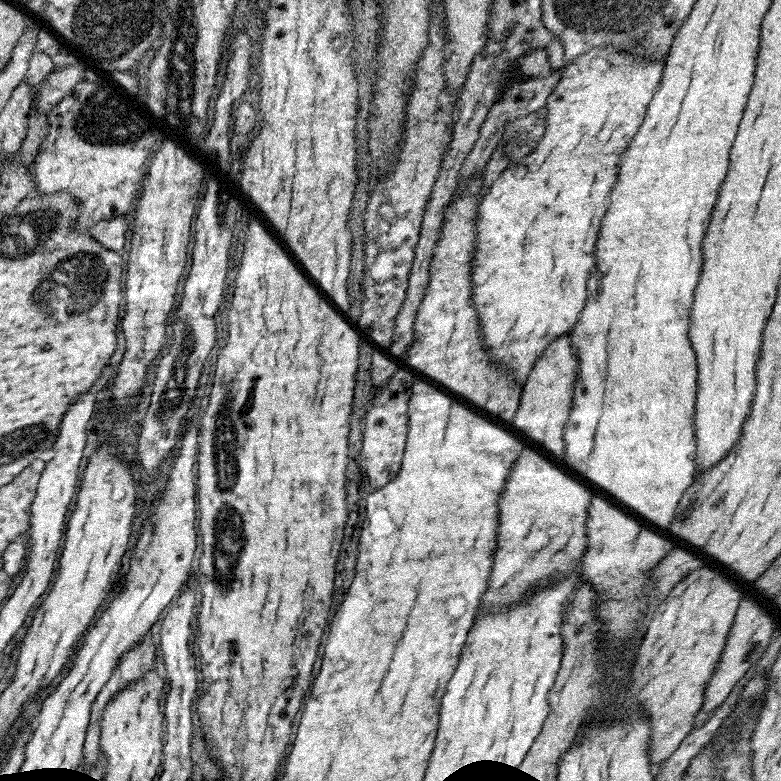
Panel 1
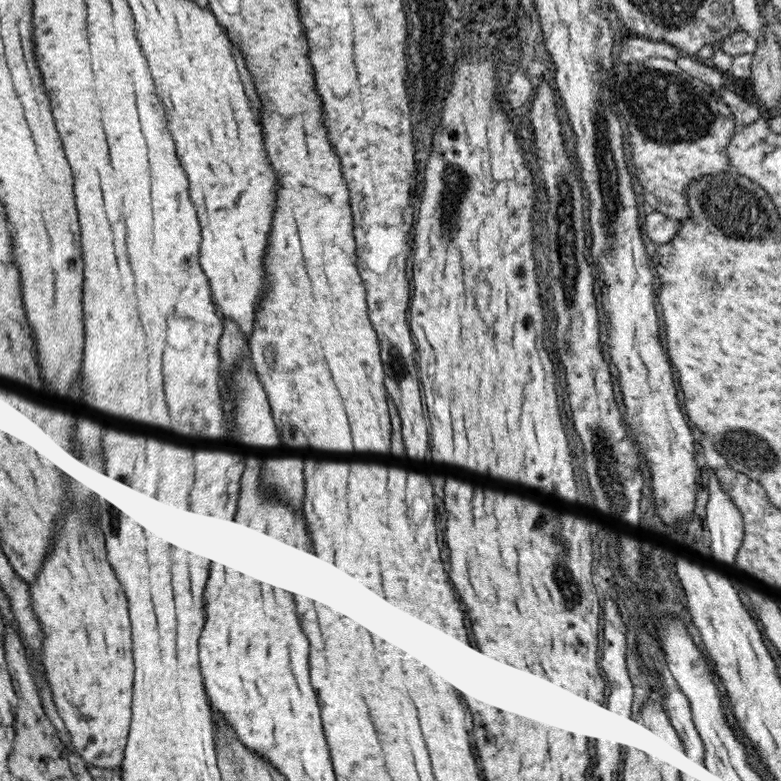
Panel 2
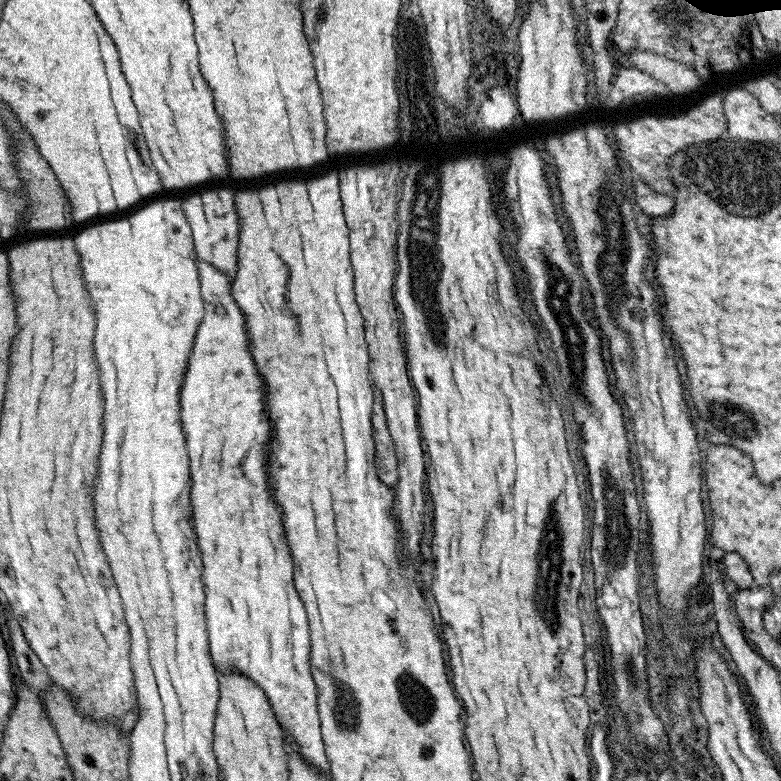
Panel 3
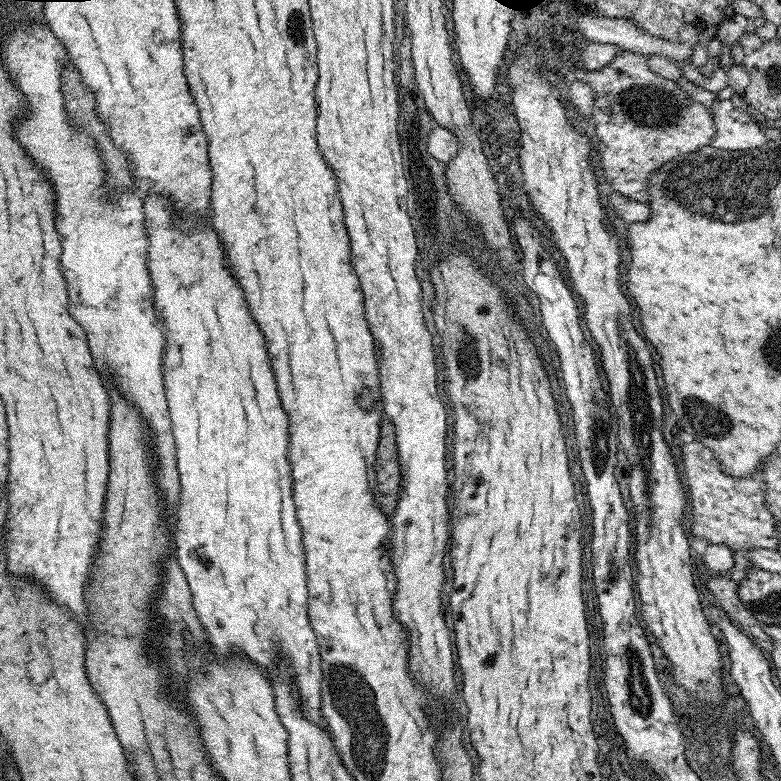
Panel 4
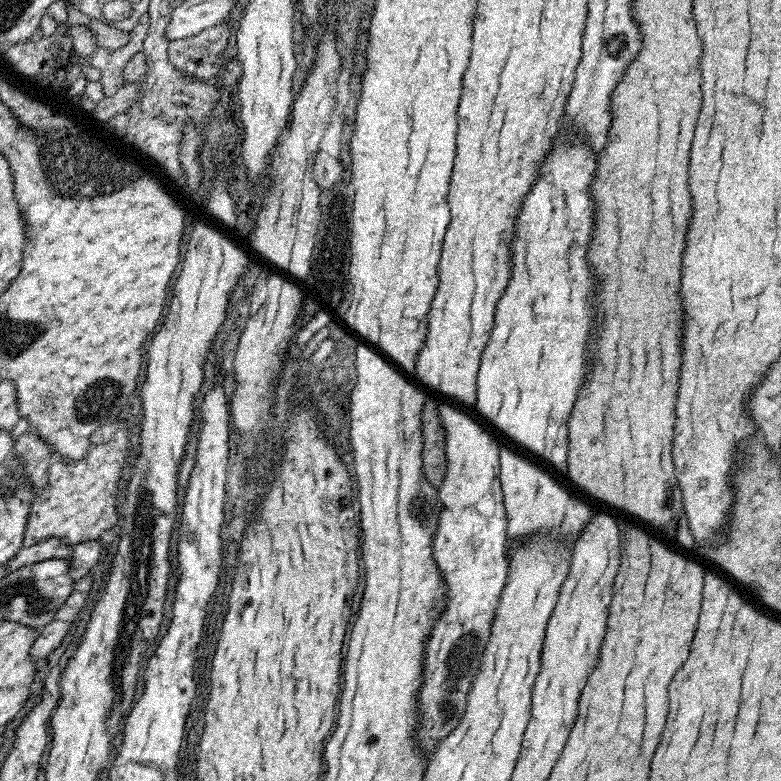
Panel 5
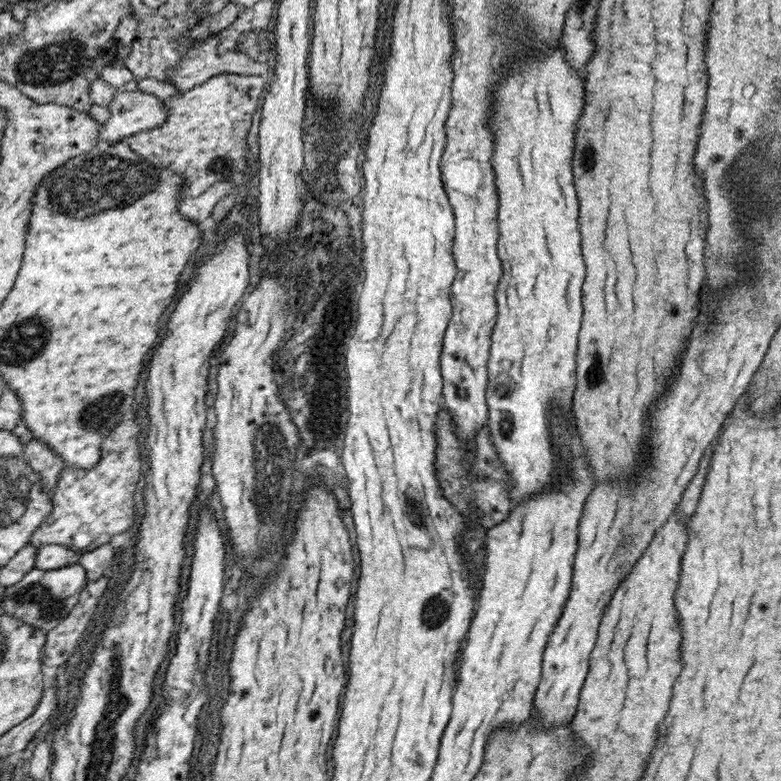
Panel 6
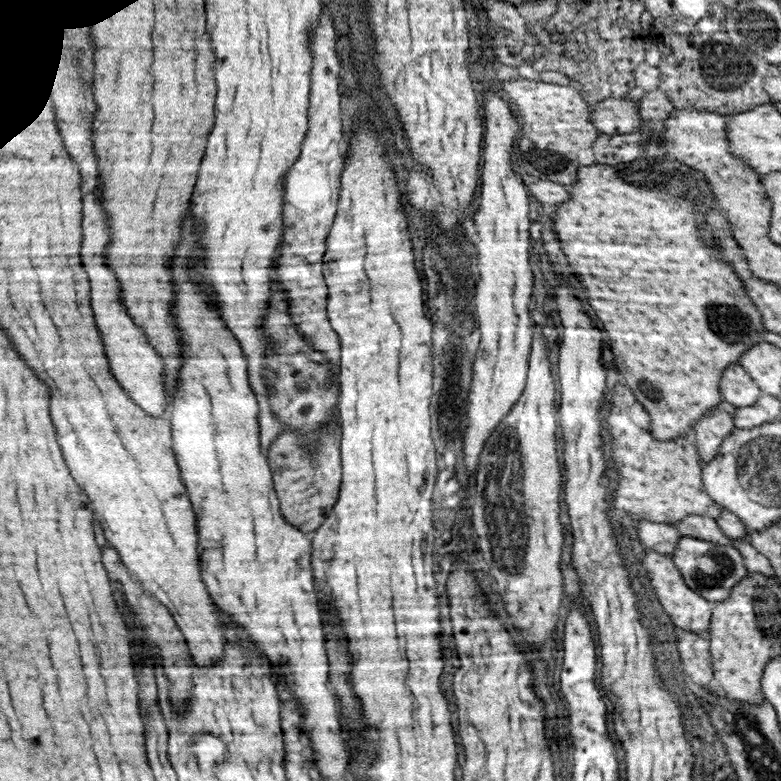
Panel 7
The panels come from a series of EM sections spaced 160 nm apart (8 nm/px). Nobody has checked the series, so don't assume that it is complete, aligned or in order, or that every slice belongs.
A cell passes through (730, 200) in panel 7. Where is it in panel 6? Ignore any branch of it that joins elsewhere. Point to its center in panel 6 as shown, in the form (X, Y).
(38, 139)

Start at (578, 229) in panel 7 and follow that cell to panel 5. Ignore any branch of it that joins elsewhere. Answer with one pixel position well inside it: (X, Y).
(104, 236)

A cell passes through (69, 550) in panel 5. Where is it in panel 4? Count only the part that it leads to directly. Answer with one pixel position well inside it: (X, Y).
(767, 559)

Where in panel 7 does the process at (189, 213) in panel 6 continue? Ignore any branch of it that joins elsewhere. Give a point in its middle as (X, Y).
(544, 191)

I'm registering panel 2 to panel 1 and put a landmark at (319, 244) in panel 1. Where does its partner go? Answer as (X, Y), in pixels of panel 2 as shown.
(453, 207)

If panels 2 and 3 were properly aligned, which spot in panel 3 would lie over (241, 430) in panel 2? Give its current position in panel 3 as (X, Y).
(215, 408)

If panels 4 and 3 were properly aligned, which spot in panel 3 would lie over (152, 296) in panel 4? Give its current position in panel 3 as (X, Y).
(175, 276)

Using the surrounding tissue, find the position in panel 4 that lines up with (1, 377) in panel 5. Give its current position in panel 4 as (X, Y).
(780, 382)

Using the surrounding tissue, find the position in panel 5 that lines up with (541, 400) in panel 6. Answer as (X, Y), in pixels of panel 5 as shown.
(529, 414)

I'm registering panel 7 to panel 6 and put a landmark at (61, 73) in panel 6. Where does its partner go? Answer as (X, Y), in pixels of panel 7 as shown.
(718, 76)

